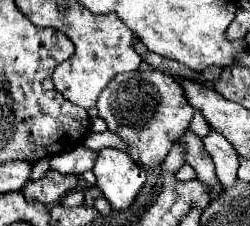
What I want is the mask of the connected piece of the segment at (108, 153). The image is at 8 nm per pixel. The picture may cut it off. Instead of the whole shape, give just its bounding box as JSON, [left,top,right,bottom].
[92,148,146,210]

